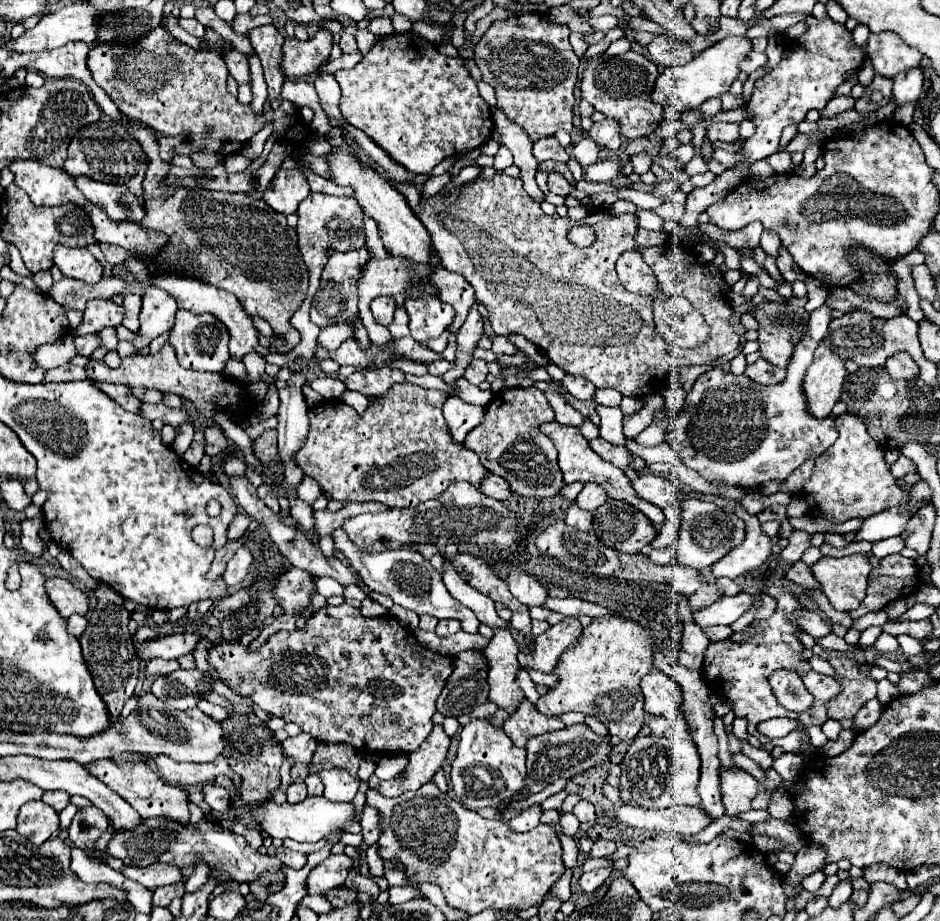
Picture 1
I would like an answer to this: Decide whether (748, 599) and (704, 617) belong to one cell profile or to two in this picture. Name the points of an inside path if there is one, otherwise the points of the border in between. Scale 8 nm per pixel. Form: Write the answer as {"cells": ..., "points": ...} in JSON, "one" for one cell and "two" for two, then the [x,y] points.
{"cells":"one","points":[[731,605]]}

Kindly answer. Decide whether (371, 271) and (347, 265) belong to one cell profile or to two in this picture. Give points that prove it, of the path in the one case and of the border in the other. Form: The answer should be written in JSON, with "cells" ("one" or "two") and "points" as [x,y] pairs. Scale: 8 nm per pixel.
{"cells":"two","points":[[371,343],[368,331],[359,315],[356,280],[359,278],[359,267],[372,256]]}

